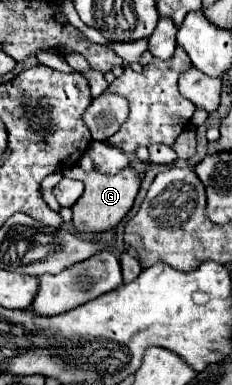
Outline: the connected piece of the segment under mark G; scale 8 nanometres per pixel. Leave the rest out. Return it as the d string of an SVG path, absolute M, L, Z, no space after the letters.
M73 166L73 168L65 170L63 174L67 178L75 178L85 184L83 196L71 208L73 210L73 226L79 234L101 234L101 232L115 228L123 220L123 216L131 210L135 196L139 192L139 184L141 184L135 168L121 170L121 174L115 174L115 176L107 176L107 174L99 174L97 170L83 172L79 166Z

